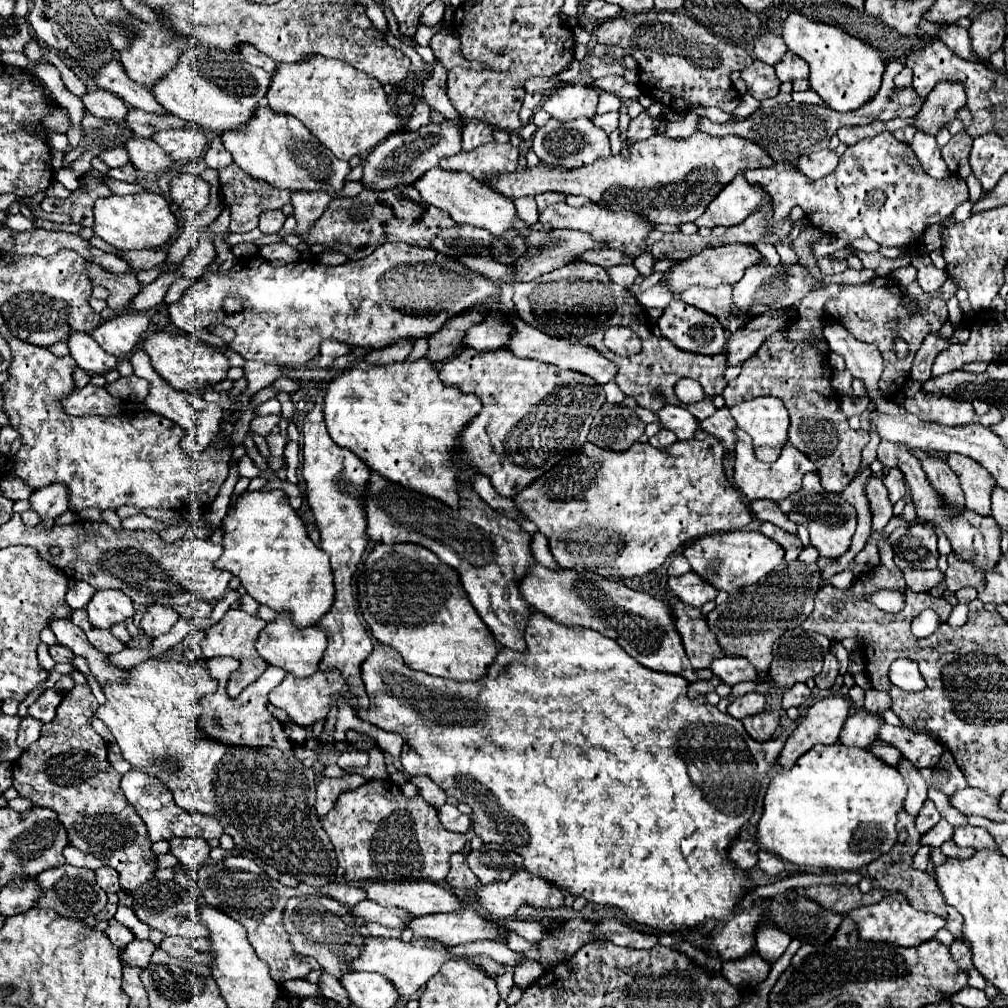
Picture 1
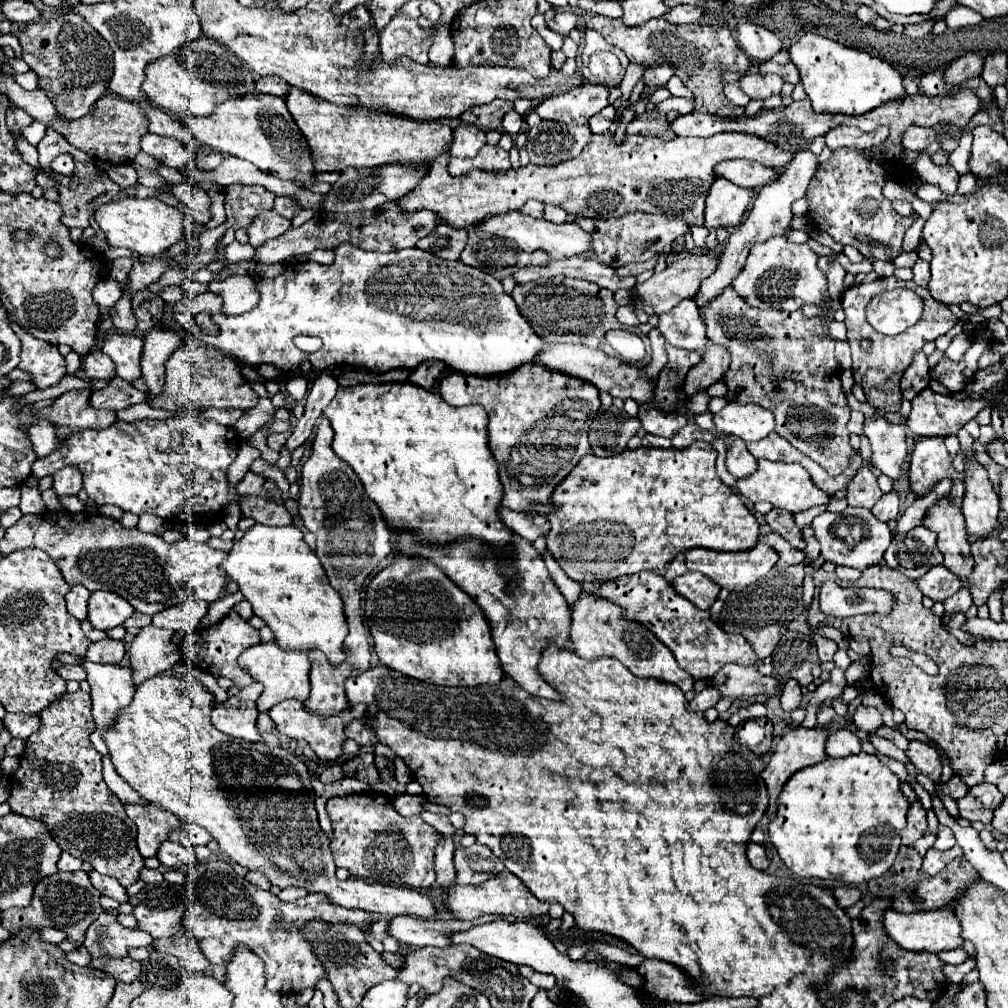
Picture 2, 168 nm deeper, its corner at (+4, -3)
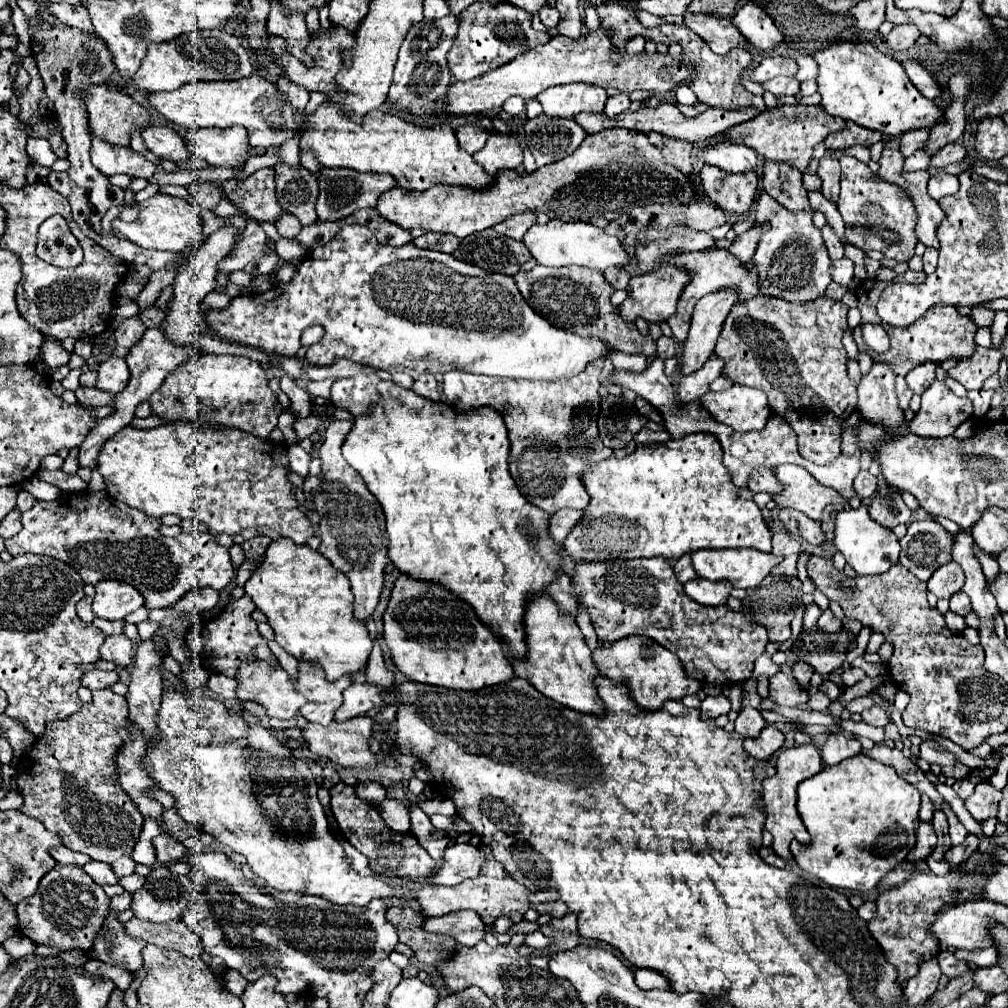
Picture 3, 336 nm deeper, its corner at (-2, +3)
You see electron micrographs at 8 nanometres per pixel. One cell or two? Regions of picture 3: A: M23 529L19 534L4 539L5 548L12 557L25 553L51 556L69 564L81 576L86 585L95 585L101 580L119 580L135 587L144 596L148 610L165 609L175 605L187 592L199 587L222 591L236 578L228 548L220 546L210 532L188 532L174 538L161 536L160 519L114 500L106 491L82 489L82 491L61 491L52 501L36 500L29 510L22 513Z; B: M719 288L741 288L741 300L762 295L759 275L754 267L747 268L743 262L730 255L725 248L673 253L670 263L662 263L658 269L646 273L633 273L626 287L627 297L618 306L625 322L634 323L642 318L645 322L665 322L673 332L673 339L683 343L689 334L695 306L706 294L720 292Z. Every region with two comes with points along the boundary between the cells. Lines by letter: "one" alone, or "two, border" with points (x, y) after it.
A: one
B: two, border (669, 263), (688, 272), (690, 280), (680, 291), (674, 311), (666, 321)

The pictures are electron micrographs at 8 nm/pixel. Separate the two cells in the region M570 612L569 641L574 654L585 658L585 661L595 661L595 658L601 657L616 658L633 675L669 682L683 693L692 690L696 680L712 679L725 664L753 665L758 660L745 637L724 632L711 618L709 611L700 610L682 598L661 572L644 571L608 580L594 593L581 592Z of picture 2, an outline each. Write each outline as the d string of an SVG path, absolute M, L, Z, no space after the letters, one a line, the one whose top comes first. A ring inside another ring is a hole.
M644 571L608 580L594 593L597 597L608 598L622 606L626 618L640 622L657 635L671 650L679 667L695 681L712 679L725 664L753 665L758 660L745 637L724 632L716 620L711 618L709 611L700 610L692 602L682 598L661 572Z
M581 592L570 612L571 649L574 654L585 658L585 661L595 661L595 658L601 657L616 658L637 677L669 682L670 685L676 685L683 690L683 693L694 688L695 679L679 667L671 650L640 622L626 618L622 606L608 598L597 597L595 593Z

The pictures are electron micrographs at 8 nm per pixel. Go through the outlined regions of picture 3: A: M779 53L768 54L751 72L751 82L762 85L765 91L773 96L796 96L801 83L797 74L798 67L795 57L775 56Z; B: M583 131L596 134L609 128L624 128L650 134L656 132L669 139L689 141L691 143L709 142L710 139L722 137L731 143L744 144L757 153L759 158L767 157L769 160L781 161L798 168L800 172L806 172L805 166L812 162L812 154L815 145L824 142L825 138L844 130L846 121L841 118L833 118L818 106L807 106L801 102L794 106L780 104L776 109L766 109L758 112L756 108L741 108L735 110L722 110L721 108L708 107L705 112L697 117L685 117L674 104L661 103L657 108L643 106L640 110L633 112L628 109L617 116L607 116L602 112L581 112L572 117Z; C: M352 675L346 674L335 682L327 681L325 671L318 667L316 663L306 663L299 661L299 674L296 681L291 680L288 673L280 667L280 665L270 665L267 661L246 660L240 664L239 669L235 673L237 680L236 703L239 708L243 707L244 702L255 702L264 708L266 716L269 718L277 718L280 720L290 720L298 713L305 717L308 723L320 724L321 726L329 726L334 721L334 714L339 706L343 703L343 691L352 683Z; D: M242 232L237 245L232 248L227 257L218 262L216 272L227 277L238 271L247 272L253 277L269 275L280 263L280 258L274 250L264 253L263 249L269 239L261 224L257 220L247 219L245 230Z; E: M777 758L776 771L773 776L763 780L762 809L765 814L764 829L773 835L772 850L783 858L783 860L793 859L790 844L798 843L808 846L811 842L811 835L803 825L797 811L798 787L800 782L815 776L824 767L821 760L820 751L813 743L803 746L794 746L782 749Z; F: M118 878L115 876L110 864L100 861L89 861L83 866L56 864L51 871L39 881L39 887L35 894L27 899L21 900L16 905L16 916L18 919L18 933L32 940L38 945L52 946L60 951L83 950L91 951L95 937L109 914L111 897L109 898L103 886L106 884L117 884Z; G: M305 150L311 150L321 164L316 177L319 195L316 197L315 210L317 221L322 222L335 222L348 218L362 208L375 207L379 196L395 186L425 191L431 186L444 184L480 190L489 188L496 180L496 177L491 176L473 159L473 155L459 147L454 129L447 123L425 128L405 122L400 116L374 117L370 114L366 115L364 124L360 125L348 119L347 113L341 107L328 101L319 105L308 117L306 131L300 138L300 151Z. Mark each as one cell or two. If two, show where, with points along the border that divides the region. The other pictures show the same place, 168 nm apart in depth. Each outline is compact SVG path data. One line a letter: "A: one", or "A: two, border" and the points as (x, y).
A: two, border (793, 77), (782, 74), (775, 75), (761, 84)
B: two, border (759, 113), (731, 126), (722, 137)
C: two, border (296, 681), (295, 688), (305, 699), (298, 712)
D: one
E: one
F: two, border (79, 867), (91, 878), (102, 887)
G: two, border (321, 166), (347, 167), (361, 172), (388, 173), (395, 180), (396, 185)

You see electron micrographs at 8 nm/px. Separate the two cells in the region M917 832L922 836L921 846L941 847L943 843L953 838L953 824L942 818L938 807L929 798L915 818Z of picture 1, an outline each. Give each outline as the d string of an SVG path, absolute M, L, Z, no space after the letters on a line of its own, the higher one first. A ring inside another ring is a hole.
M928 798L921 808L920 814L915 818L917 832L919 832L921 836L923 834L928 834L928 831L937 826L940 819L942 819L942 815L940 815L938 807Z
M942 818L937 823L936 827L928 831L928 834L923 834L920 842L921 846L941 847L943 843L949 842L953 838L953 824L949 823L947 819Z

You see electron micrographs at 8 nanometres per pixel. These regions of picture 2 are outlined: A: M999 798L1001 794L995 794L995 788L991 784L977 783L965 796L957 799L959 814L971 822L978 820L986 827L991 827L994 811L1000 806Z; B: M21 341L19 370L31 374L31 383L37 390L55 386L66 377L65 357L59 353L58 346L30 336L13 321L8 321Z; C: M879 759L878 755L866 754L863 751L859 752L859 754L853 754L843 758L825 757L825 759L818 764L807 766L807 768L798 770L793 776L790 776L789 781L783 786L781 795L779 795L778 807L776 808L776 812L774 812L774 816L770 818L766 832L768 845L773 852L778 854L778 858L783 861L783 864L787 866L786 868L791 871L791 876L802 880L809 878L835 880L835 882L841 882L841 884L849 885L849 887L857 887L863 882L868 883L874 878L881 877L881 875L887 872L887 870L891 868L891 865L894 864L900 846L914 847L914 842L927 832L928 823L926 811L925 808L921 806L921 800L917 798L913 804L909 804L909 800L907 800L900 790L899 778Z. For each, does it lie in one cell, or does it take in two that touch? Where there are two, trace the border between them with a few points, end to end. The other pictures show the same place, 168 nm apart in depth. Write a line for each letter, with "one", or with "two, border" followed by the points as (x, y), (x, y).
A: one
B: one
C: two, border (910, 804), (905, 814), (905, 825), (899, 832), (902, 844)

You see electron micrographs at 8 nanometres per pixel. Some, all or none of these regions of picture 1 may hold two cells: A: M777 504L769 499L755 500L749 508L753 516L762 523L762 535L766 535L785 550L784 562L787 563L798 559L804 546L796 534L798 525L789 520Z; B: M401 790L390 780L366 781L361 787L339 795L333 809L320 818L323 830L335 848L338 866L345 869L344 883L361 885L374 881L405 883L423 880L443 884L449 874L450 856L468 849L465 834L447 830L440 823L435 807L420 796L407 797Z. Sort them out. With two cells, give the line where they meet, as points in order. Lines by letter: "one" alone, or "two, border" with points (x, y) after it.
A: two, border (761, 522), (771, 522), (783, 530), (795, 534)
B: one

